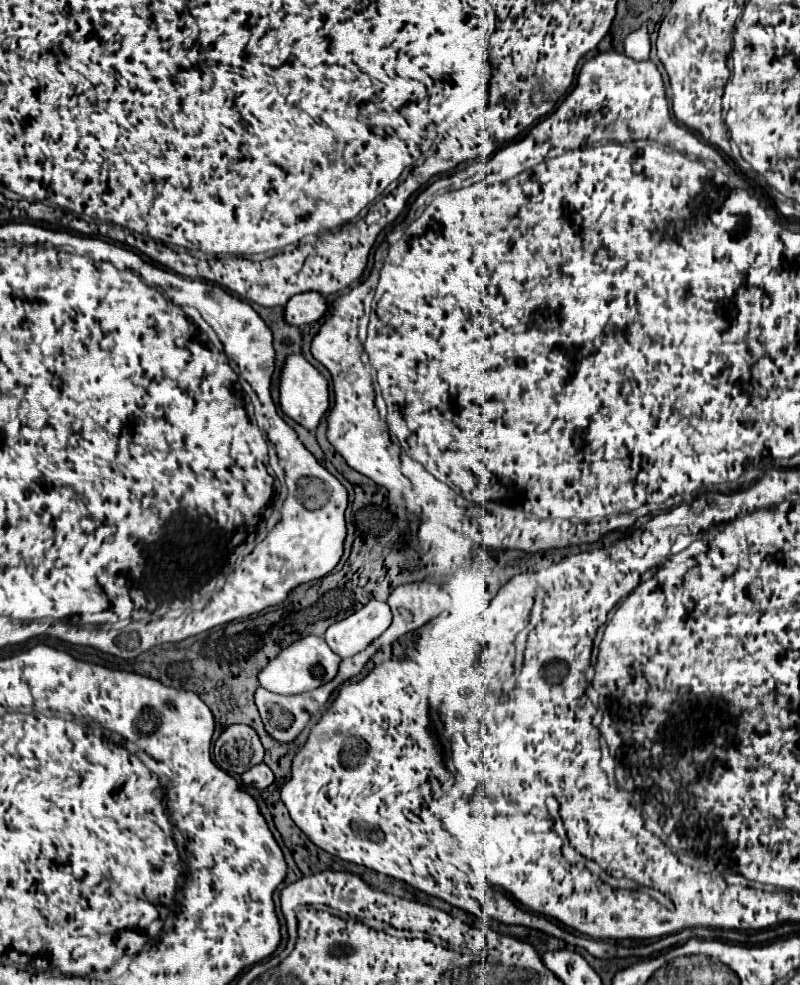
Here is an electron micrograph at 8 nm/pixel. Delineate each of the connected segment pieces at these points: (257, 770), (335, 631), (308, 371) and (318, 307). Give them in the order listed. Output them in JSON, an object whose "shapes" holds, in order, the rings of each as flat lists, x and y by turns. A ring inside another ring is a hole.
{"shapes":[[[260,763,260,765,254,765,252,769,248,769,244,775,242,775,242,781,246,785,254,785,256,789,266,789,272,781,274,781,274,773,270,771,270,767,266,763]],[[368,601,360,611,332,623,324,635,330,649,344,657,354,657,364,651,376,637,380,637,392,621,390,607,382,601]],[[290,355,286,359,286,365,282,369,282,381,280,381,280,407,290,419,300,423,310,433,316,433,324,413,330,407,328,381,302,355]],[[300,293,286,303,286,321,290,325,304,327,322,319,328,313,328,301,322,293]]]}

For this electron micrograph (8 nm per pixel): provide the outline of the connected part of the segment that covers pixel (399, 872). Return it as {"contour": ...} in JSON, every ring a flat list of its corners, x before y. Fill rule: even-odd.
{"contour":[[400,659,386,661,374,667,362,681,348,683,340,689,330,709,312,727,306,745,294,757,292,779,282,787,282,801,288,807,294,823,310,837,316,847,324,849,326,853,406,881,408,885,432,897,440,897,450,905,464,909,477,919,493,919,508,925,532,927,552,937,564,939,570,945,584,947,598,959,614,957,616,947,608,945,606,941,578,937,564,931,560,925,548,921,546,917,524,911,502,891,492,889,486,879,474,875,470,865,462,859,462,851,458,849,456,841,448,831,442,829,440,823,440,809,448,806,450,801,458,801,453,798,453,793,458,791,453,789,453,777,440,763,440,745,428,731,428,687,430,679,420,671,420,667,408,659],[445,782,449,787,446,792,440,790]]}

